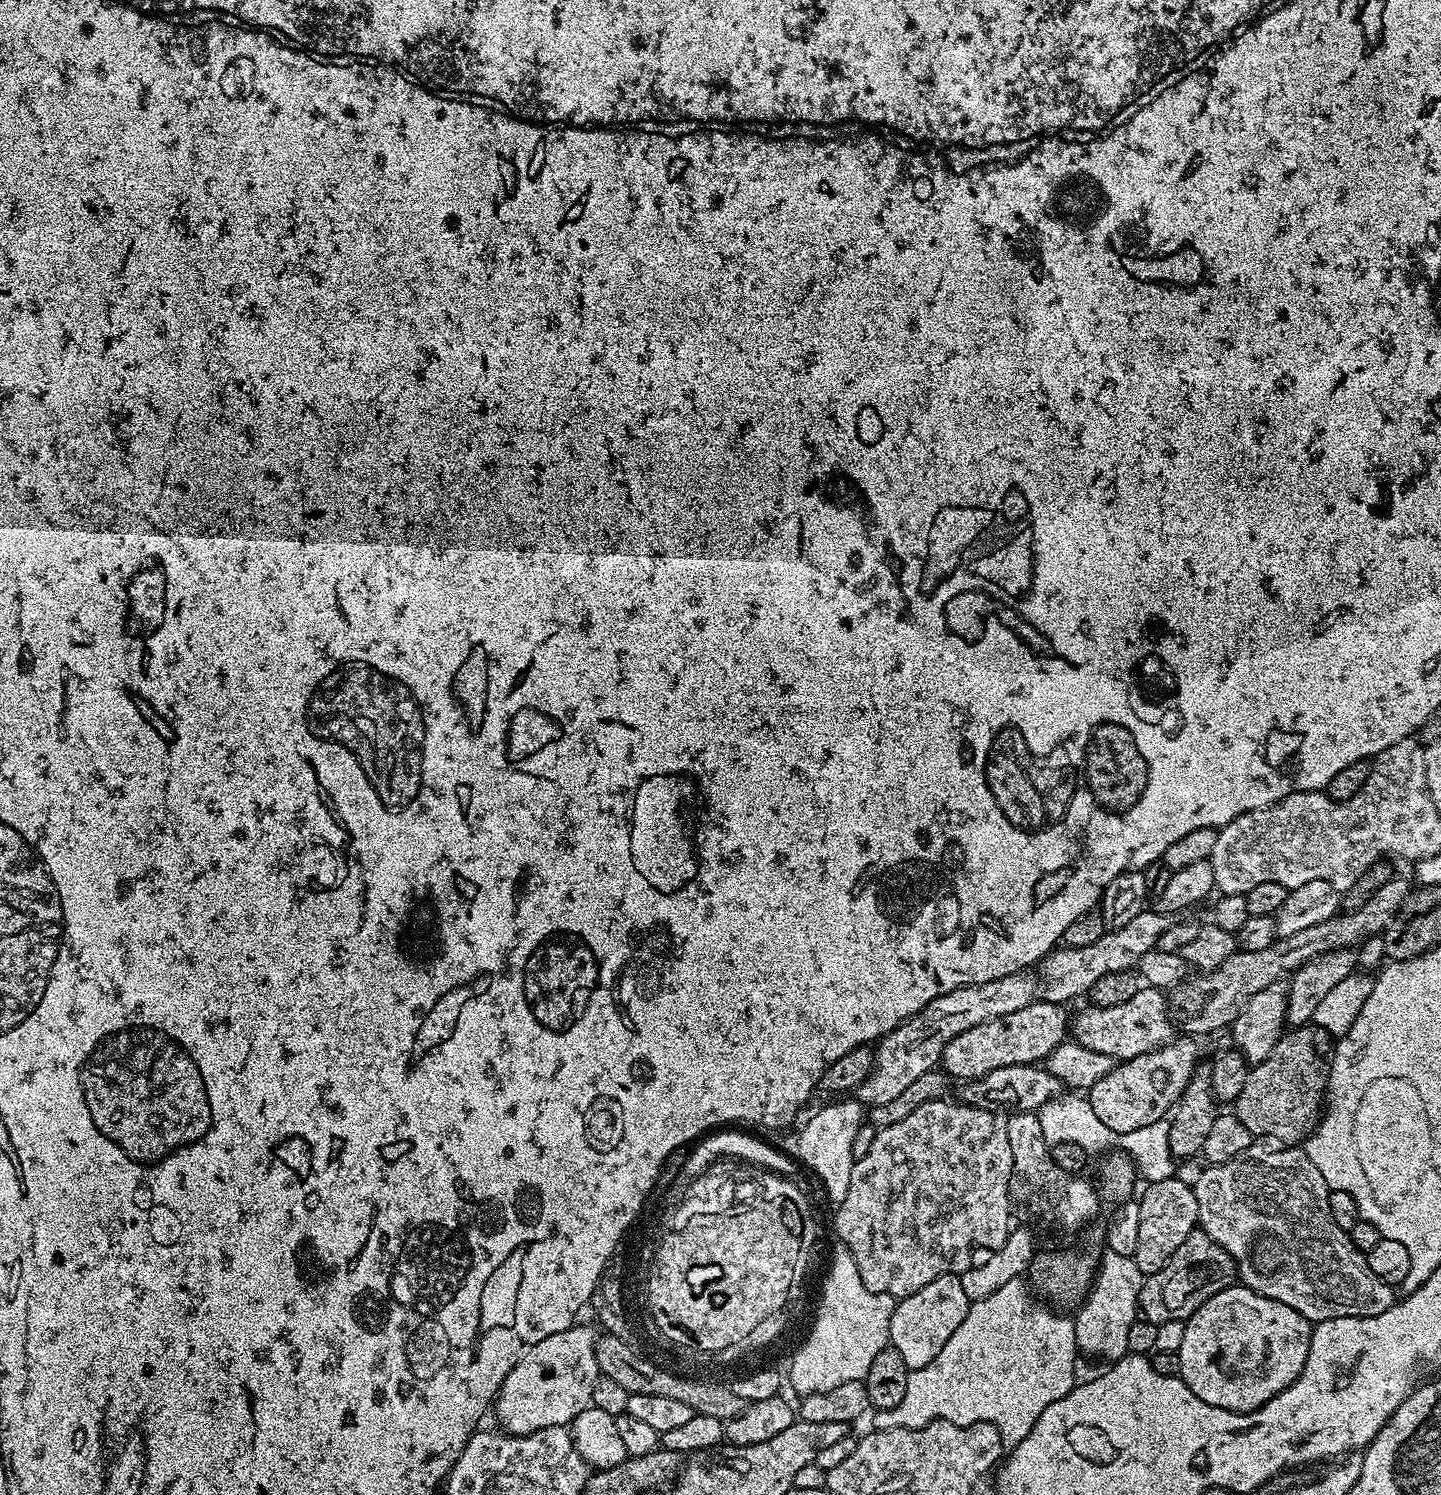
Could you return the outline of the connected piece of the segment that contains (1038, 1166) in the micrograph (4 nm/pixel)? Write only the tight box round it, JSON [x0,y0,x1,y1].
[1007,1112,1096,1232]

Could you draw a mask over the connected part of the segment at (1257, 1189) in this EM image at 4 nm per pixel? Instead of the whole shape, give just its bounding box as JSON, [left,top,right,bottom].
[1194,1146,1398,1322]

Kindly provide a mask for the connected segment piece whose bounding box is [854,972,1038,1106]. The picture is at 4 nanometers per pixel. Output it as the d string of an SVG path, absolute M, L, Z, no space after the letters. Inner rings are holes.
M1015 972L1006 978L994 978L985 984L971 984L965 988L955 988L950 994L934 998L921 1012L880 1037L874 1048L872 1072L854 1089L855 1099L865 1105L888 1104L898 1100L922 1074L935 1069L940 1064L946 1042L958 1038L962 1030L978 1026L987 1020L1000 1018L1002 1014L1012 1014L1033 1003L1038 996L1038 980L1035 975Z

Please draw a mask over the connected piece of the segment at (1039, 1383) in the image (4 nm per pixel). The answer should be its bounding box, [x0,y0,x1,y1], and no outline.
[942,1280,1078,1446]

